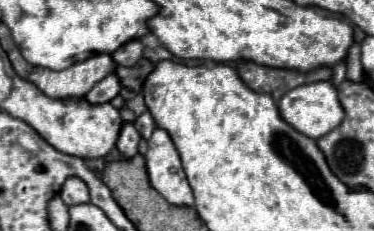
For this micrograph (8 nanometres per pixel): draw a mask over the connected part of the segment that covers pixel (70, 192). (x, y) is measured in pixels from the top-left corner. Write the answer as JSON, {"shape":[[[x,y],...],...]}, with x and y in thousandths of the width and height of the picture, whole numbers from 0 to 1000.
{"shape":[[[190,766],[179,775],[179,792],[168,801],[168,818],[158,827],[158,853],[174,870],[174,887],[195,896],[195,887],[217,887],[217,879],[233,879],[238,870],[238,818],[233,801],[206,775],[206,766]]]}

